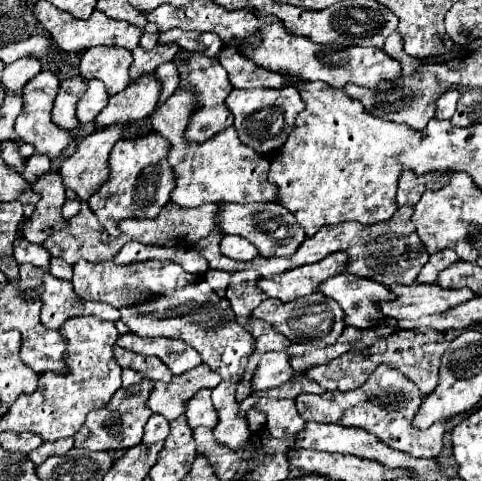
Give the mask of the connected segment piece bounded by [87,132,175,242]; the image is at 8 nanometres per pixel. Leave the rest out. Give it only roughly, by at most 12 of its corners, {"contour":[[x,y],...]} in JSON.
{"contour":[[155,132],[125,138],[111,178],[87,202],[103,242],[119,220],[155,218],[169,202],[171,144]]}

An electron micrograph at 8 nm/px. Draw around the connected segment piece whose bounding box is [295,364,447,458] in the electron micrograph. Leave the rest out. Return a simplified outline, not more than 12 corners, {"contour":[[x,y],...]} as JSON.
{"contour":[[379,364],[349,392],[299,394],[307,422],[355,426],[437,458],[447,420],[413,426],[425,394]]}

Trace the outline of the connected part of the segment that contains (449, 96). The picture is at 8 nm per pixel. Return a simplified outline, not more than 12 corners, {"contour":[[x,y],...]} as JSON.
{"contour":[[459,92],[437,98],[435,118],[449,120],[456,111]]}

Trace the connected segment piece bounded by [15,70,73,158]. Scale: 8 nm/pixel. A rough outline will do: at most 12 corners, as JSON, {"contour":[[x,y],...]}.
{"contour":[[39,72],[23,88],[15,132],[37,154],[59,158],[73,146],[49,118],[59,78]]}

